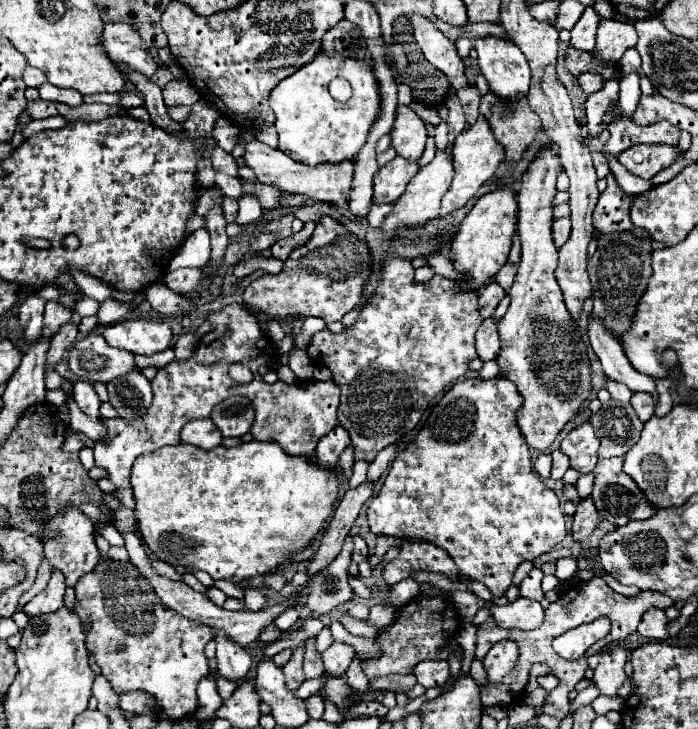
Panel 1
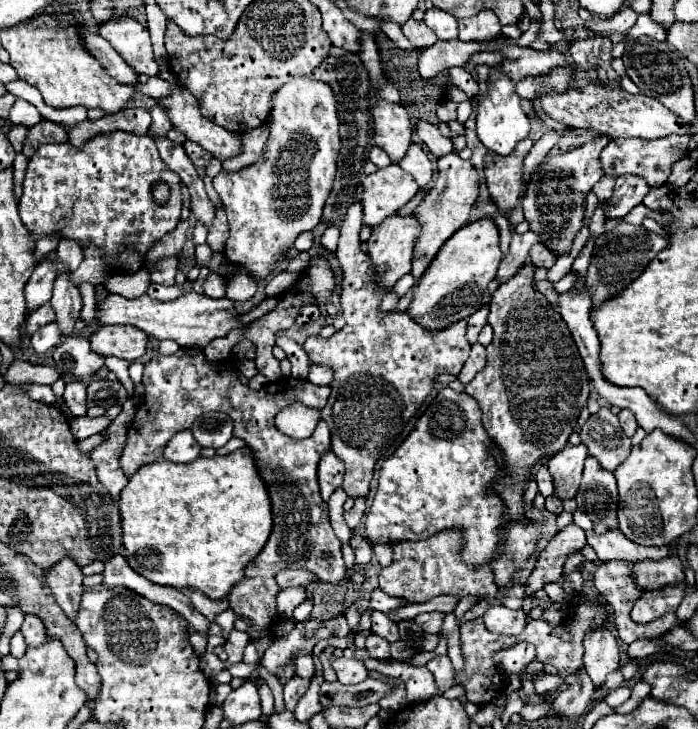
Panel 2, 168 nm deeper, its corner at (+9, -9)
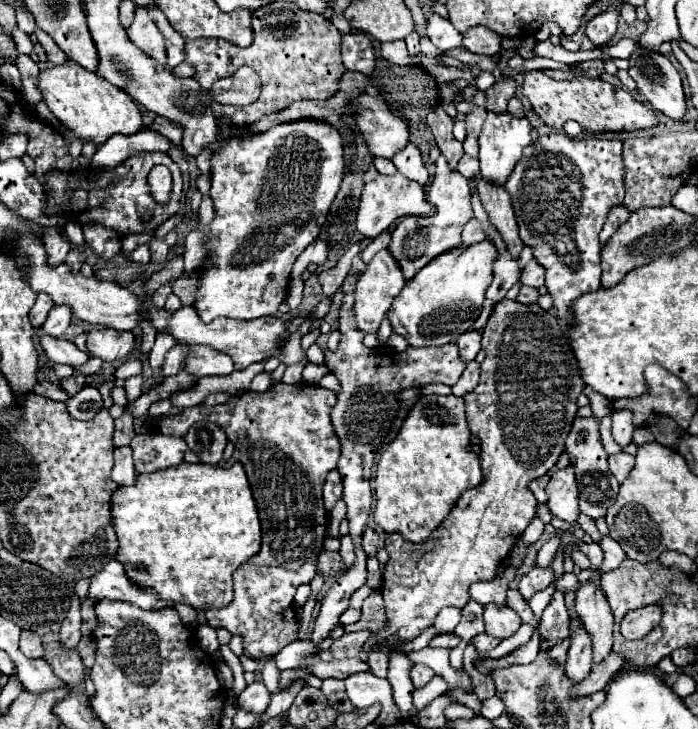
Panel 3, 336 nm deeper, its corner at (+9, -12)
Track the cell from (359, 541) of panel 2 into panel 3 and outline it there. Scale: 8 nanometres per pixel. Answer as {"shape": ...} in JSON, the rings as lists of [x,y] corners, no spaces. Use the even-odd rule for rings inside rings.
{"shape":[[[366,528],[364,534],[362,534],[362,550],[366,552],[366,556],[376,556],[376,550],[378,550],[378,534],[374,528]]]}

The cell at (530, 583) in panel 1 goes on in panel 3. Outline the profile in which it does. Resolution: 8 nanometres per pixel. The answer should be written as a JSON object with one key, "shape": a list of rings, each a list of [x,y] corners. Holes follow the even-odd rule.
{"shape":[[[516,569],[508,570],[508,572],[500,574],[498,578],[494,578],[492,584],[474,584],[474,588],[470,588],[470,598],[476,600],[482,606],[486,606],[486,604],[506,604],[508,582],[511,582],[516,575]]]}

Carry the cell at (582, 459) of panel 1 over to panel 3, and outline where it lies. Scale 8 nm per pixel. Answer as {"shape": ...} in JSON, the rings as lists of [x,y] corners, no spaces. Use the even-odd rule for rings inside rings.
{"shape":[[[574,464],[552,470],[546,492],[550,512],[560,520],[576,522],[580,510],[578,510],[578,484]]]}

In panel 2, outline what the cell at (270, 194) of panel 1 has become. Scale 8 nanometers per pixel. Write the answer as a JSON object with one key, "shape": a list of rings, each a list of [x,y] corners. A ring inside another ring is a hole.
{"shape":[[[310,77],[286,83],[274,95],[274,109],[268,117],[270,137],[260,159],[236,173],[220,171],[214,177],[214,189],[222,199],[230,223],[230,237],[224,247],[226,261],[246,271],[256,283],[274,273],[278,263],[288,257],[288,251],[294,245],[296,237],[304,231],[312,231],[322,219],[322,209],[336,177],[336,159],[340,151],[340,121],[336,109],[338,101],[334,99],[334,93],[326,83]]]}

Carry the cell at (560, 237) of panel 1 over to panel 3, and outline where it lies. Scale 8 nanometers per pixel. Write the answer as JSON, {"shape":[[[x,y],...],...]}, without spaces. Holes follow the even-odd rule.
{"shape":[[[530,260],[530,262],[524,266],[524,270],[522,270],[520,282],[526,284],[526,286],[540,288],[540,286],[544,284],[544,268],[538,266],[534,260]]]}

